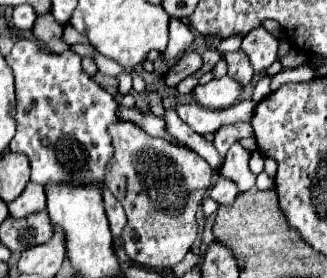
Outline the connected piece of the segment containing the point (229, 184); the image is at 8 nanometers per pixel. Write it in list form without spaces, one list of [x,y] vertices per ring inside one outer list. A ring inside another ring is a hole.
[[[221,176],[221,178],[217,178],[217,182],[213,184],[209,196],[211,196],[215,202],[219,202],[219,204],[233,204],[233,200],[237,198],[237,194],[239,194],[237,184],[235,184],[233,180]]]

